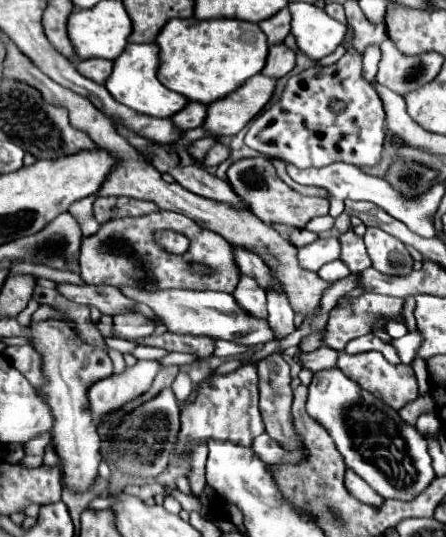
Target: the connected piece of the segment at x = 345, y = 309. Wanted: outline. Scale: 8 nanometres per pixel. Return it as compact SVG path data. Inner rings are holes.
M361 294L351 300L341 298L339 304L331 310L323 344L341 352L349 340L369 334L377 316L401 318L403 300L381 294Z

